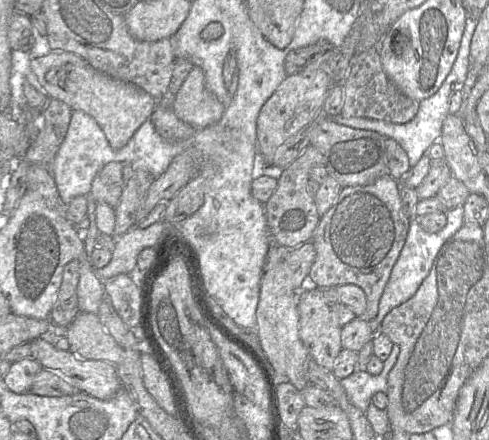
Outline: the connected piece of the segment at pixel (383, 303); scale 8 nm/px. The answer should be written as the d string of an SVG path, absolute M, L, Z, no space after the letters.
M463 205L446 211L446 214L447 222L445 227L436 233L424 231L416 219L411 219L405 244L391 270L389 280L379 301L377 316L372 321L378 332L385 316L393 308L401 305L415 295L423 280L428 276L433 262L443 244L464 225Z

